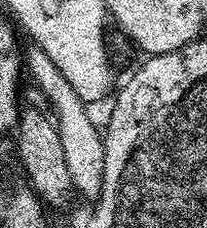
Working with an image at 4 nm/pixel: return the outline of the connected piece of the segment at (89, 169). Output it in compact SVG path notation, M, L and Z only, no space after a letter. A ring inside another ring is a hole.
M30 45L23 54L23 66L31 77L32 85L38 86L46 96L48 109L57 124L57 131L63 142L63 157L67 160L67 172L71 172L73 189L89 200L95 200L101 194L103 184L103 152L105 140L100 129L93 127L89 119L90 107L79 96L63 77L63 72L51 64L51 56L43 52L38 46Z

